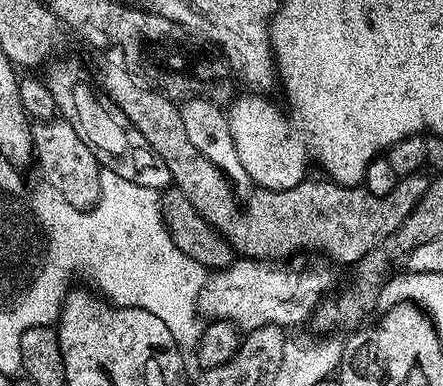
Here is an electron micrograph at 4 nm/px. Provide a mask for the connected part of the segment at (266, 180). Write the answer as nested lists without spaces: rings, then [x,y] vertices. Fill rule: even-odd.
[[[237,94],[226,114],[242,166],[253,184],[265,191],[277,191],[305,182],[304,147],[292,136],[287,117],[263,94],[247,94]]]

